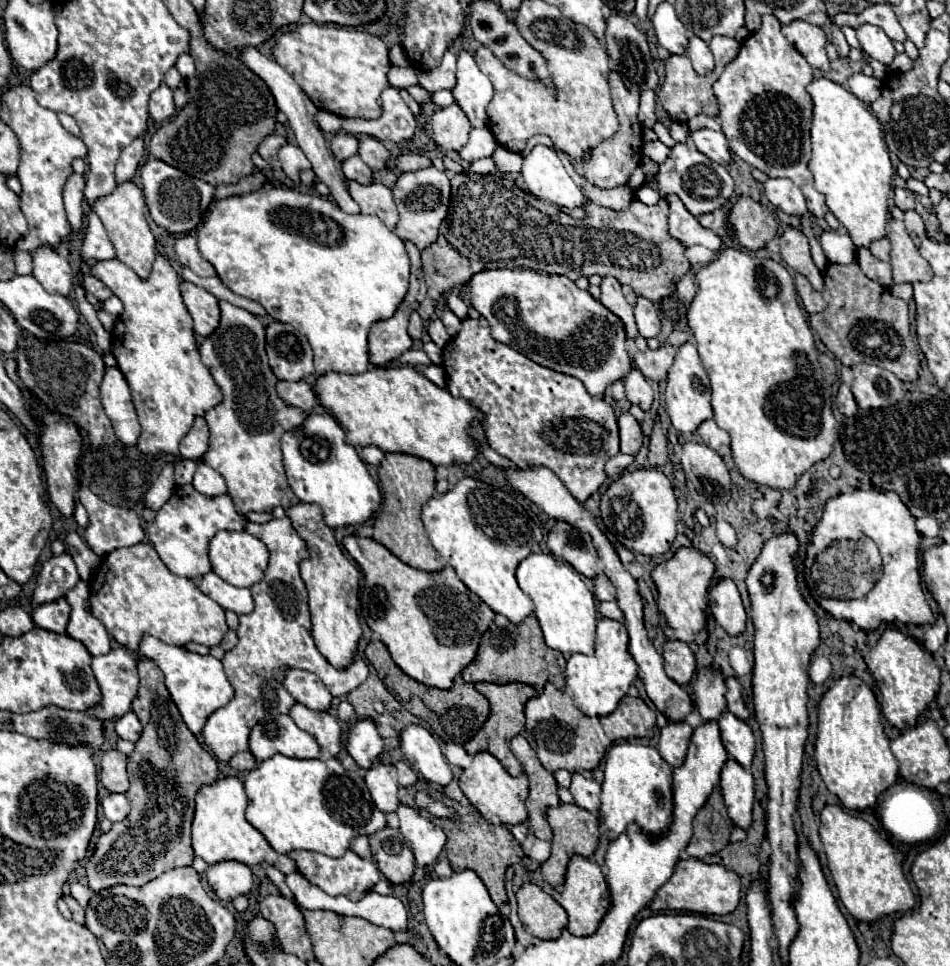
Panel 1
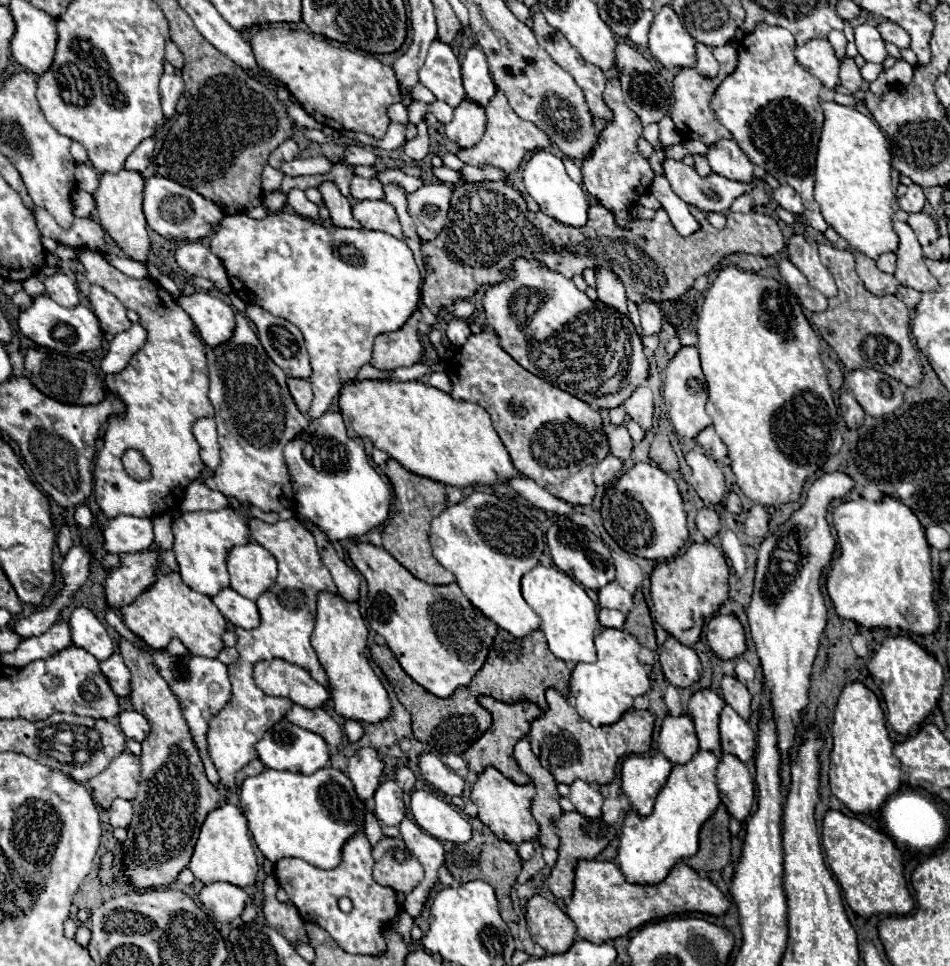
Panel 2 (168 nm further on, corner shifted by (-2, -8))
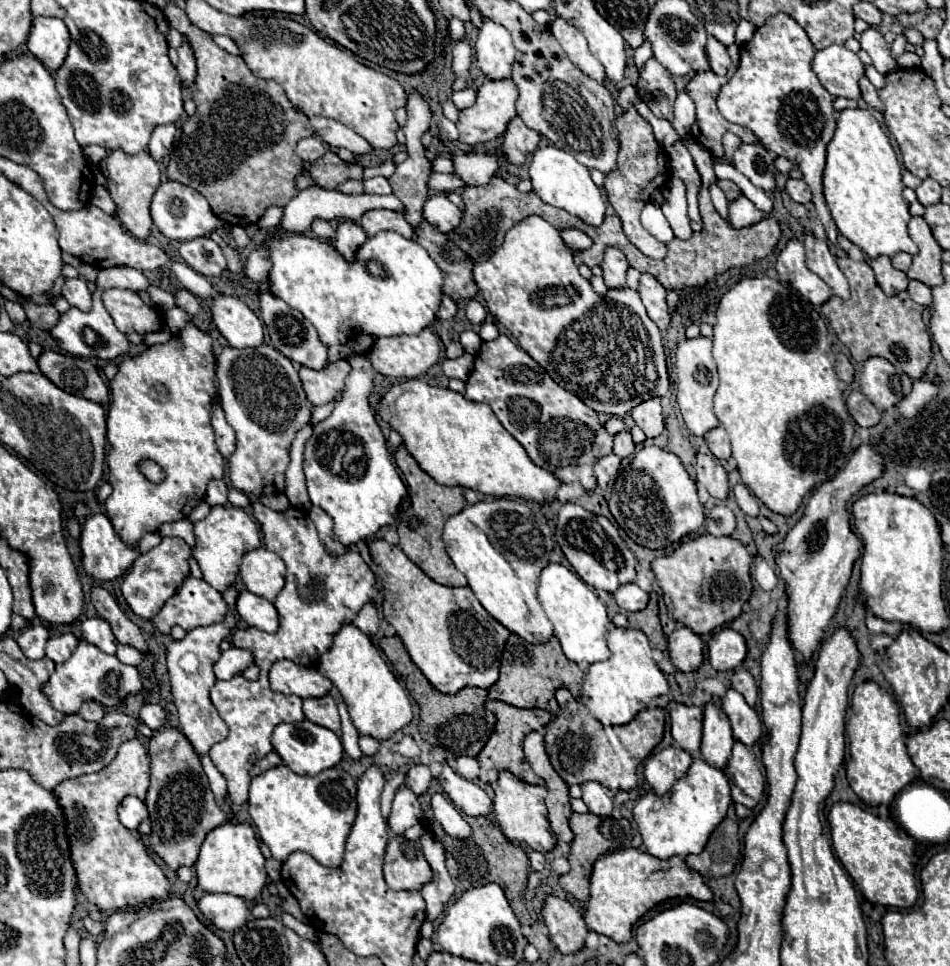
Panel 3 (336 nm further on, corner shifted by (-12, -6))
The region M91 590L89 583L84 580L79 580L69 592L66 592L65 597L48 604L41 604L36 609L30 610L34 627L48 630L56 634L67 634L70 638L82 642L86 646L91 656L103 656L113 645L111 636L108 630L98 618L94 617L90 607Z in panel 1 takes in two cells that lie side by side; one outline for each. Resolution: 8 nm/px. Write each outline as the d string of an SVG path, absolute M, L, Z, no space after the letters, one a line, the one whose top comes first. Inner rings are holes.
M79 580L65 598L71 609L66 634L86 646L91 656L103 656L113 645L108 630L98 618L94 617L90 607L91 590L89 583Z
M65 597L30 610L34 627L56 634L65 634L71 609Z

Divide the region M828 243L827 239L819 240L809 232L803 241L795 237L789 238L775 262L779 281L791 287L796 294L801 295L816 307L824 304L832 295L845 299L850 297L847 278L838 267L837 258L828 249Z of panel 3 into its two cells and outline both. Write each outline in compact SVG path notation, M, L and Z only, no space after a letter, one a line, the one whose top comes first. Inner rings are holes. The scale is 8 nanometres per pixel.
M811 233L805 235L803 244L806 252L806 265L830 286L832 295L848 299L850 288L846 276L838 267L837 258L828 249L829 241L819 240Z
M789 238L777 256L775 269L779 281L791 287L813 306L819 307L832 296L830 286L807 267L805 246L799 238Z

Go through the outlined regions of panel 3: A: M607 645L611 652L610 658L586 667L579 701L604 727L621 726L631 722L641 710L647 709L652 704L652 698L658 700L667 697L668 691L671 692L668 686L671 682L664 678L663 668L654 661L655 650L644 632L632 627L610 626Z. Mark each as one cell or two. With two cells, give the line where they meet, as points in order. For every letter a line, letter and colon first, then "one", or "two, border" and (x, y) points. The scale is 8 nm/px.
A: one

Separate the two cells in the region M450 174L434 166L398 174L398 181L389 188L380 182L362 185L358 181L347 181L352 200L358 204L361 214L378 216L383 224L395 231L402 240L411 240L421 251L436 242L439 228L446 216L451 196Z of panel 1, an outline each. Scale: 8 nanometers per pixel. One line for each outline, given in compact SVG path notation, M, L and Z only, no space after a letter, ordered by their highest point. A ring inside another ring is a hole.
M434 166L398 174L398 181L391 188L393 200L399 212L395 233L402 240L411 240L421 251L436 242L439 228L446 216L451 196L450 174Z
M347 181L347 189L352 200L358 204L361 214L378 216L387 228L395 231L399 212L391 188L377 181L369 185Z

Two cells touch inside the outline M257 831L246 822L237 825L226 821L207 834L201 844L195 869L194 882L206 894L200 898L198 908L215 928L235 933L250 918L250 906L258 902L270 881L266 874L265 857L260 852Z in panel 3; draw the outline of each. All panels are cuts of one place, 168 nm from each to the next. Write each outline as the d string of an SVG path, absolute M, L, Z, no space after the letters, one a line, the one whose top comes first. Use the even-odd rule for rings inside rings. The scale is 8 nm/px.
M226 821L207 834L201 844L195 869L194 882L204 892L210 894L233 894L246 900L249 904L258 902L260 892L263 894L270 881L266 874L265 857L260 852L257 831L246 822L237 825Z
M206 893L198 902L204 918L210 920L215 928L235 933L250 918L251 904L233 894Z

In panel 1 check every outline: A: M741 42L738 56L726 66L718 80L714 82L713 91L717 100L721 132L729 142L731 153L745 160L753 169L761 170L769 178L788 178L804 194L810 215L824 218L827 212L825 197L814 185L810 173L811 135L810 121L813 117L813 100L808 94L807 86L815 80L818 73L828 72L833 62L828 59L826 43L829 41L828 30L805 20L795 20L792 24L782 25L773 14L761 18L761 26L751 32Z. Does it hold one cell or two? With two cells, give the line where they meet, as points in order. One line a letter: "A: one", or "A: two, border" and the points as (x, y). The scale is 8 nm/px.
A: two, border (782, 25), (781, 32), (787, 41), (816, 72)

